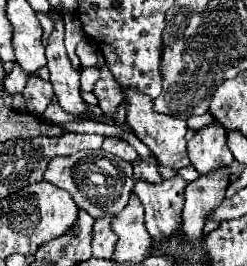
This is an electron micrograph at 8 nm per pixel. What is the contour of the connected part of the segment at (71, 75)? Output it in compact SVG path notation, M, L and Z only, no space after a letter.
M61 18L55 22L55 30L49 36L47 68L51 72L51 84L55 88L59 106L73 116L81 116L81 114L91 116L93 112L89 110L89 106L85 104L79 92L79 72L71 66L71 60L63 46L63 20Z

